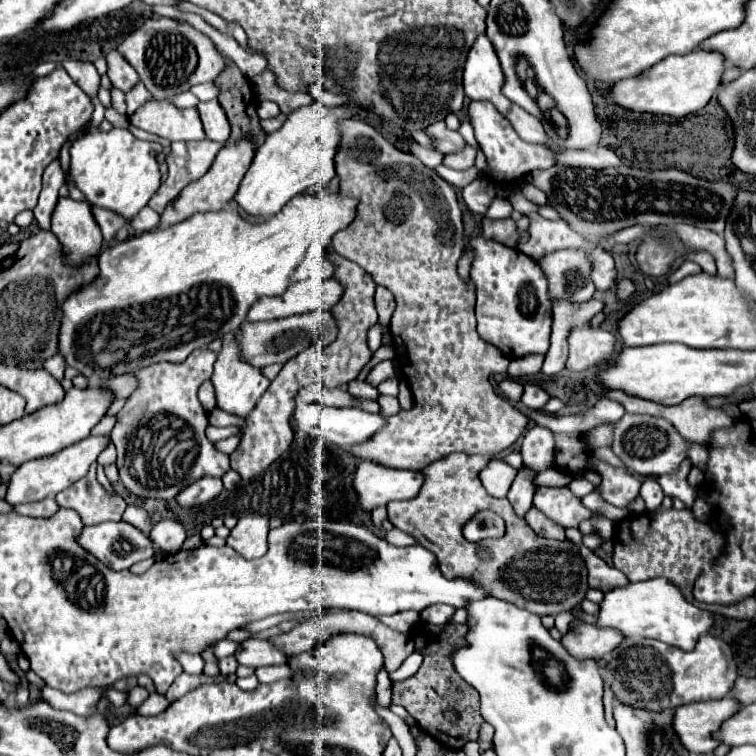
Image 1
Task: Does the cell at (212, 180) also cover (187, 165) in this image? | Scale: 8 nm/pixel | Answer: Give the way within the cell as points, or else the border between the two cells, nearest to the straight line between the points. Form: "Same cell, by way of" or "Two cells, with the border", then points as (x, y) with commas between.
Two cells, with the border (171, 202), (182, 193), (182, 190), (189, 183), (197, 181), (197, 179), (200, 179), (209, 171), (213, 161), (215, 161), (216, 156), (224, 146)

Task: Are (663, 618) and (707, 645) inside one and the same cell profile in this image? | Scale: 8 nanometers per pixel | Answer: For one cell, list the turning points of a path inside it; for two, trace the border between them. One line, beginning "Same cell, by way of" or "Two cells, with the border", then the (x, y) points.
Two cells, with the border (624, 638), (642, 637), (656, 639), (667, 645), (678, 647), (683, 651), (692, 651), (699, 637), (707, 633)

